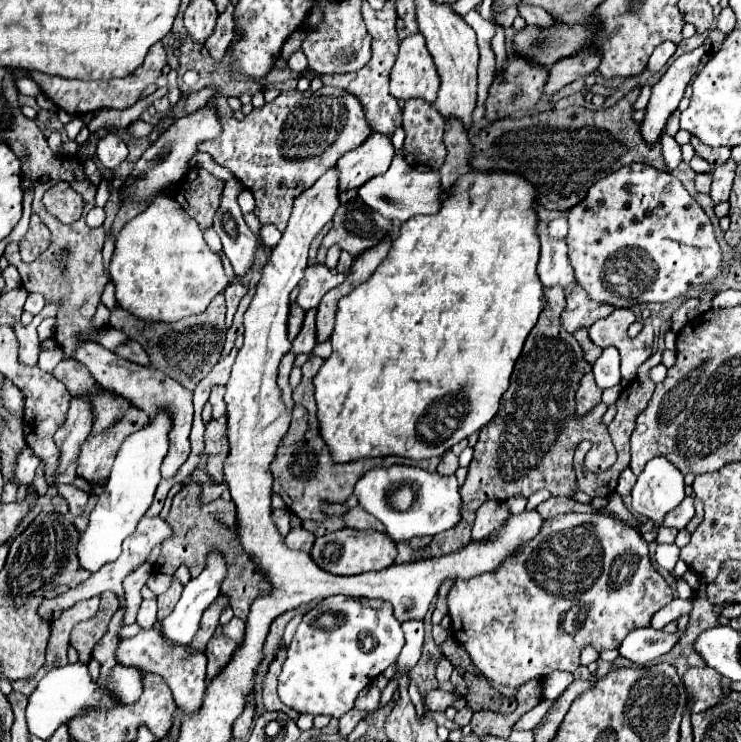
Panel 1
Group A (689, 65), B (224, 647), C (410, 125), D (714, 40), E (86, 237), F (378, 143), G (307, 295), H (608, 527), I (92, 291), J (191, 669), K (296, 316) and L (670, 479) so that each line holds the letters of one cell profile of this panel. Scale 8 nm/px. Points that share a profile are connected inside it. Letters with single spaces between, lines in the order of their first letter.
A
B
C
D
E I
F
G
H
J
K
L

